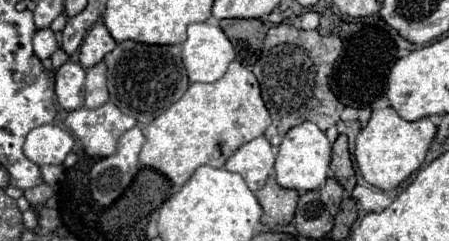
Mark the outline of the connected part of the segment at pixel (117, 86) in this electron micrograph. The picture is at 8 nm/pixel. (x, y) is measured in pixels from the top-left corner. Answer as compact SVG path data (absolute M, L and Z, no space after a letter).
M136 41L118 43L116 49L104 57L108 67L110 103L114 103L122 113L134 117L140 125L150 123L166 111L170 103L176 103L188 87L188 75L180 53L180 45L146 45Z

